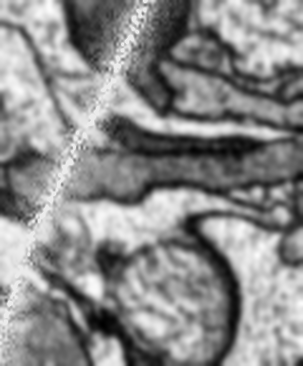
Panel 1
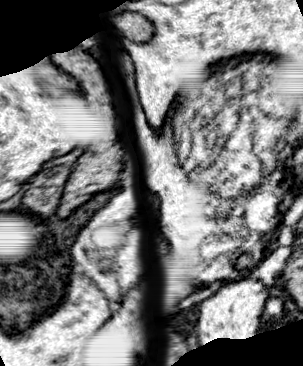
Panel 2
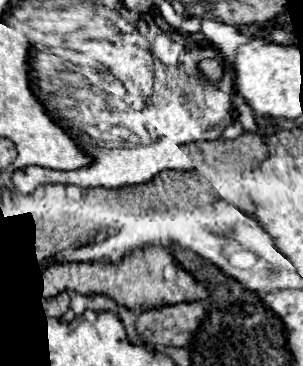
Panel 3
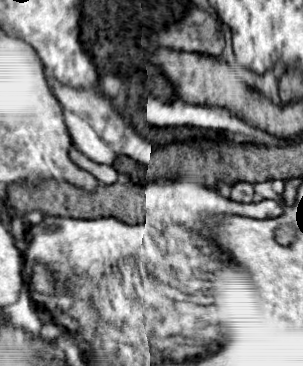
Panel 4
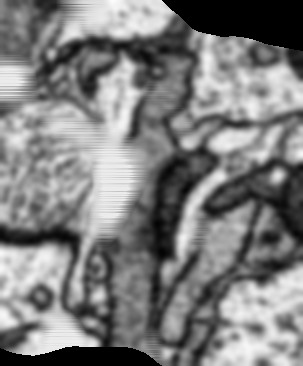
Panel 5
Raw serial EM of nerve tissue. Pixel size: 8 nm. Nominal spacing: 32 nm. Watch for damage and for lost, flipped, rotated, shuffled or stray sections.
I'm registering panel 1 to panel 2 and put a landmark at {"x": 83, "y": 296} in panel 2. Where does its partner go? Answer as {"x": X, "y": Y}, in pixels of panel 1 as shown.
{"x": 69, "y": 57}

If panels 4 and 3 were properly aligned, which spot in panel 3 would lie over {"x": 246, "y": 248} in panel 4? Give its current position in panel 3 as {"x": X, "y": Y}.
{"x": 37, "y": 131}

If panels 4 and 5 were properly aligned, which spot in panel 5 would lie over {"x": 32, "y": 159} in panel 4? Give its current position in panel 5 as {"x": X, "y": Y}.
{"x": 216, "y": 83}

